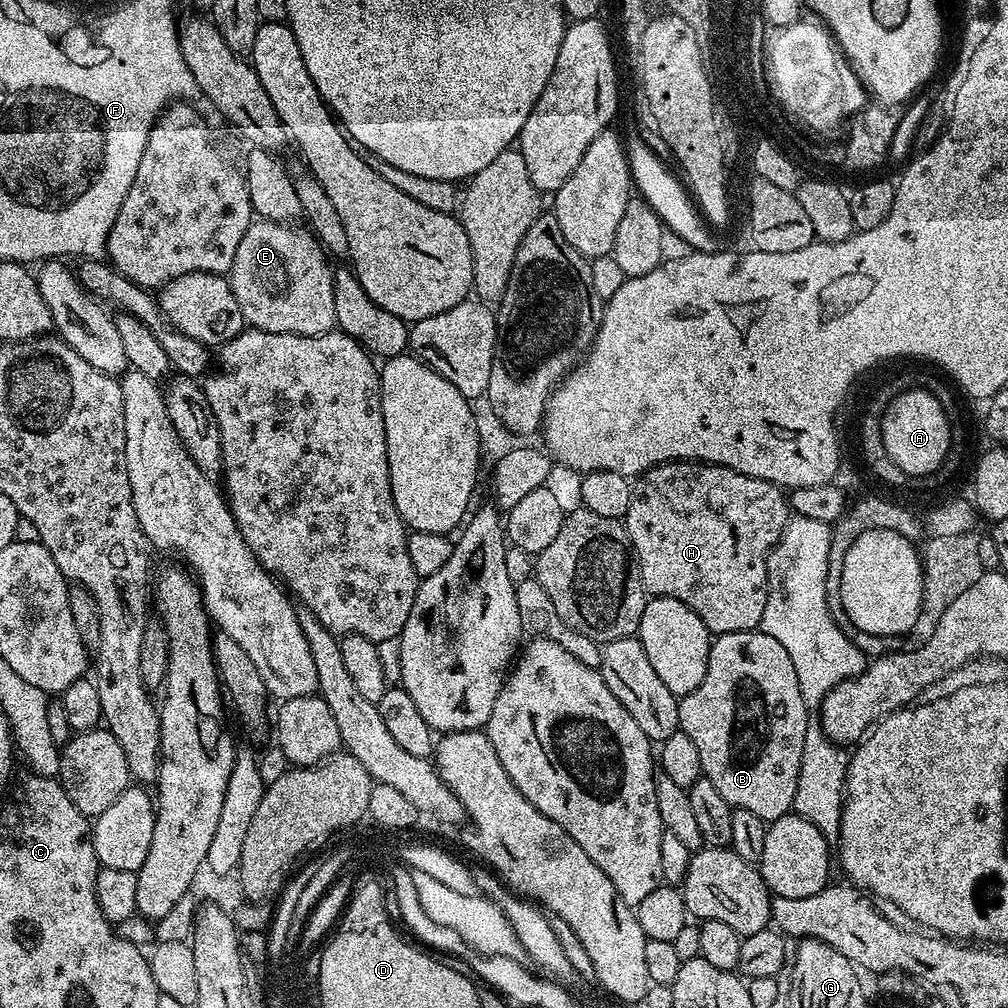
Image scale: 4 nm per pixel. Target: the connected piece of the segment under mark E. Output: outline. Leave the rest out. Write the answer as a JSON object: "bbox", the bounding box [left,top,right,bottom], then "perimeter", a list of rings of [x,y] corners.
{"bbox":[230,218,336,336],"perimeter":[[[263,218],[253,219],[246,234],[242,234],[242,242],[238,242],[238,250],[234,254],[230,273],[230,283],[234,290],[234,298],[238,298],[238,306],[244,315],[245,325],[263,332],[317,336],[336,328],[334,282],[332,281],[334,268],[333,265],[328,265],[329,257],[311,231],[296,227],[300,226]]]}

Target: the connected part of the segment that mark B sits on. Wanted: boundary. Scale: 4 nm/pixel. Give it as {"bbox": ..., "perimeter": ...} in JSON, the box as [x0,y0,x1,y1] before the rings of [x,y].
{"bbox":[678,630,810,822],"perimeter":[[[753,630],[751,632],[735,632],[734,634],[722,634],[716,636],[712,642],[712,648],[708,651],[708,661],[706,662],[706,678],[690,694],[679,697],[680,709],[678,718],[680,719],[679,731],[694,742],[694,747],[698,750],[698,758],[702,758],[702,776],[703,779],[714,782],[718,794],[726,798],[726,802],[733,810],[741,808],[750,810],[750,814],[758,814],[765,822],[771,822],[789,815],[792,812],[792,803],[794,802],[794,790],[798,790],[798,774],[802,766],[802,746],[806,742],[806,730],[810,723],[810,709],[802,698],[802,690],[798,686],[798,674],[794,674],[794,662],[790,662],[790,654],[781,644],[770,638],[762,630]]]}

